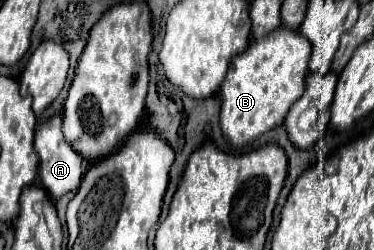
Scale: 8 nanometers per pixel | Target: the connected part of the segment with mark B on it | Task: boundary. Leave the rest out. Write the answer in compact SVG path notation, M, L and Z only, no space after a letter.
M284 26L274 30L272 36L252 40L246 52L232 60L220 88L220 128L230 146L244 146L284 122L290 106L304 92L308 58L310 44L306 44L306 40L302 40L296 30Z

